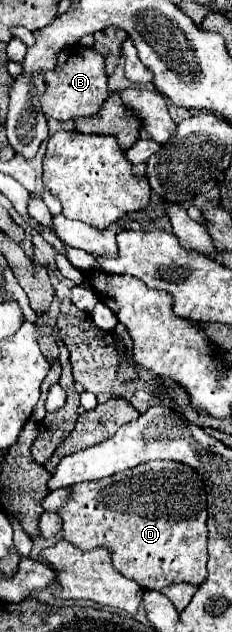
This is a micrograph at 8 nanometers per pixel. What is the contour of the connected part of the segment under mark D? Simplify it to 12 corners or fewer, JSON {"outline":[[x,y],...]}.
{"outline":[[174,460],[80,482],[58,510],[144,590],[206,578],[206,490]]}

